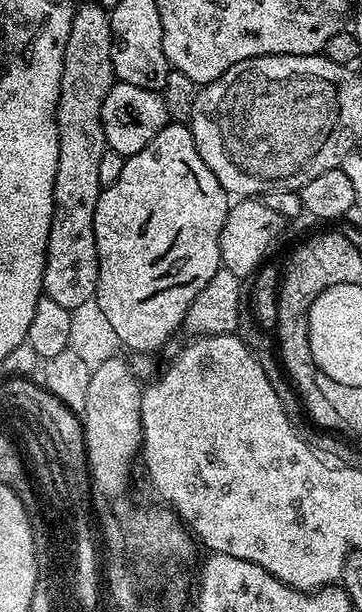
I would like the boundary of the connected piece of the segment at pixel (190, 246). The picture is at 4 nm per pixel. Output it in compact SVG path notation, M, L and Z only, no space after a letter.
M170 122L166 124L163 130L159 130L159 134L155 134L155 138L151 138L151 142L147 142L147 146L143 146L143 150L139 150L139 154L126 159L123 171L119 173L119 178L115 178L115 182L111 182L111 186L102 188L101 197L95 206L95 246L97 247L97 261L99 262L99 278L97 279L95 299L99 304L99 309L103 310L107 322L117 333L118 342L122 349L130 348L133 352L155 352L176 334L177 328L179 332L185 323L185 315L195 298L195 294L199 294L199 290L203 290L203 286L207 286L207 282L211 282L211 278L215 278L215 274L222 267L219 234L223 230L223 222L227 218L230 207L231 197L229 193L223 190L219 178L215 178L215 174L211 174L207 162L203 162L203 158L199 158L199 150L195 146L188 123Z

